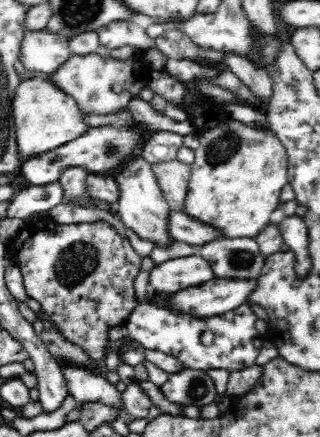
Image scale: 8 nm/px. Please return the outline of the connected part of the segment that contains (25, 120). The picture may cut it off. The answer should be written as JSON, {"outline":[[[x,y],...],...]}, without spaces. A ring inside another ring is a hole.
{"outline":[[[26,79],[19,84],[13,99],[12,115],[18,149],[25,160],[63,146],[84,136],[89,130],[75,99],[65,94],[54,83],[41,79]]]}

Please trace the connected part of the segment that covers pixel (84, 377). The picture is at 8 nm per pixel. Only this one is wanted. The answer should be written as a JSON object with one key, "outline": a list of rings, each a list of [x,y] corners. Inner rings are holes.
{"outline":[[[72,364],[68,367],[63,366],[62,373],[64,373],[68,396],[78,404],[98,401],[122,409],[120,392],[106,377],[94,375],[84,367]]]}

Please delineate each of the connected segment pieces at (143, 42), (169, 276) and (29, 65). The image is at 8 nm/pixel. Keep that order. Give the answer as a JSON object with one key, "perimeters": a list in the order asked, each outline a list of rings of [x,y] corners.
{"perimeters":[[[[116,21],[95,31],[98,33],[99,43],[109,50],[120,46],[134,46],[141,53],[146,48],[155,48],[154,38],[147,35],[146,29],[136,22]]],[[[200,255],[176,257],[154,266],[149,272],[148,289],[150,293],[172,293],[214,277],[210,263]]],[[[46,29],[39,30],[38,32],[26,31],[23,36],[18,59],[28,71],[52,75],[71,55],[68,42],[69,40],[66,37],[62,37],[62,35],[46,33]]]]}

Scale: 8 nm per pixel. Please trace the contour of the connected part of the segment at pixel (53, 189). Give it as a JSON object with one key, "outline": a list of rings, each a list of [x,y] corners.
{"outline":[[[59,180],[42,186],[30,185],[11,198],[6,218],[22,220],[32,218],[62,202],[65,202],[65,192]]]}

